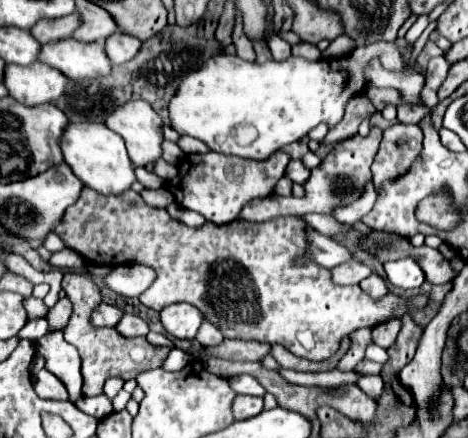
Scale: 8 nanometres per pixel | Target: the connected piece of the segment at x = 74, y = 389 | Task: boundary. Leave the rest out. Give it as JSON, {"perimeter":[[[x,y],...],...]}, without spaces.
{"perimeter":[[[63,329],[47,331],[47,335],[43,335],[37,341],[37,353],[41,353],[47,361],[45,369],[49,369],[55,377],[63,381],[63,385],[71,395],[71,401],[77,401],[83,395],[81,393],[81,385],[83,385],[81,359],[77,349],[63,339]]]}

